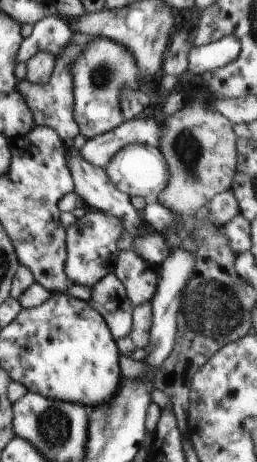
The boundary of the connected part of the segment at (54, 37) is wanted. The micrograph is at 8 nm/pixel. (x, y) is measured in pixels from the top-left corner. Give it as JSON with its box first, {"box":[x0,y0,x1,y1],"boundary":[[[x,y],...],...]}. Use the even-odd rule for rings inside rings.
{"box":[19,16,73,62],"boundary":[[[46,16],[34,23],[31,36],[23,39],[19,49],[19,62],[27,62],[38,52],[52,54],[57,60],[61,50],[73,36],[71,27],[58,16]]]}

